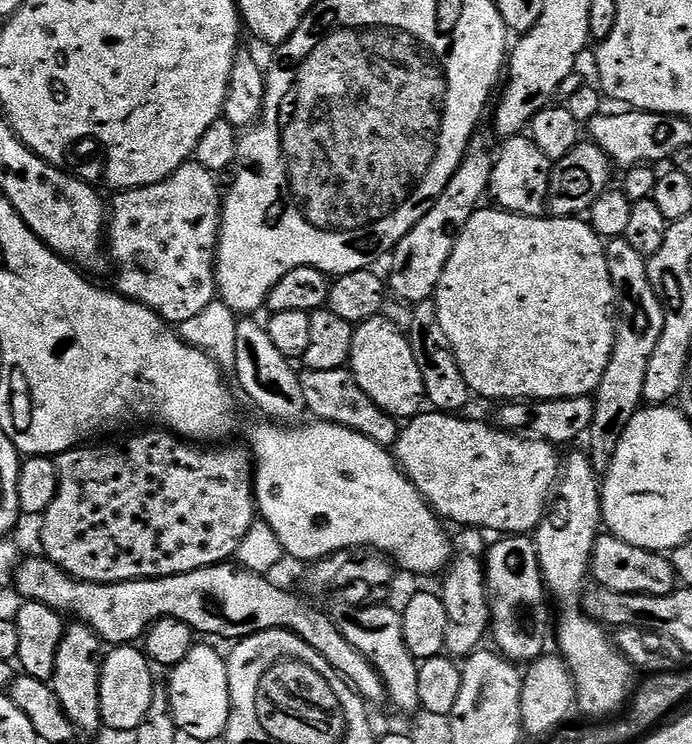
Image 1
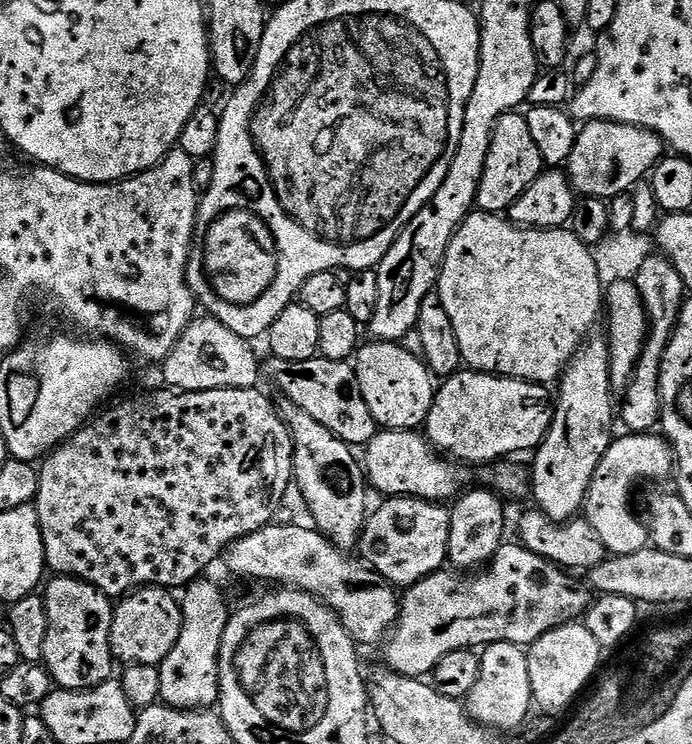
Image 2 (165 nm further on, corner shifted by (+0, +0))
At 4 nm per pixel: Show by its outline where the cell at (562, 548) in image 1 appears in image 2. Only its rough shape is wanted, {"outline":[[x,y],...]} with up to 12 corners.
{"outline":[[589,335],[558,381],[530,496],[577,519],[614,439],[610,350]]}

